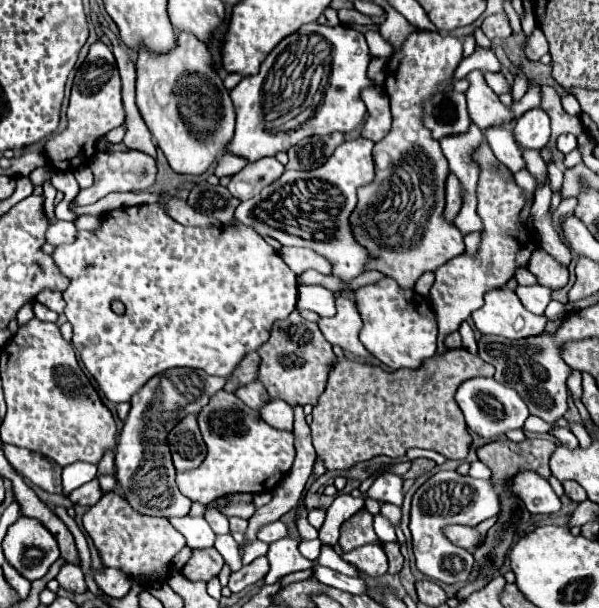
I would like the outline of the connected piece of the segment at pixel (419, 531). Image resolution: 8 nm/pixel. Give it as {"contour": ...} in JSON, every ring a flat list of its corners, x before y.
{"contour":[[439,471,431,475,413,495,411,503,411,535,413,535,413,553,417,561,417,569,441,583,463,583,467,581,471,567,473,567,473,555,443,535,443,527,457,523,457,525,469,525,475,527,477,523,495,517,501,511,501,499,493,487,491,481,485,479,473,479,469,475,459,475,457,471]]}

